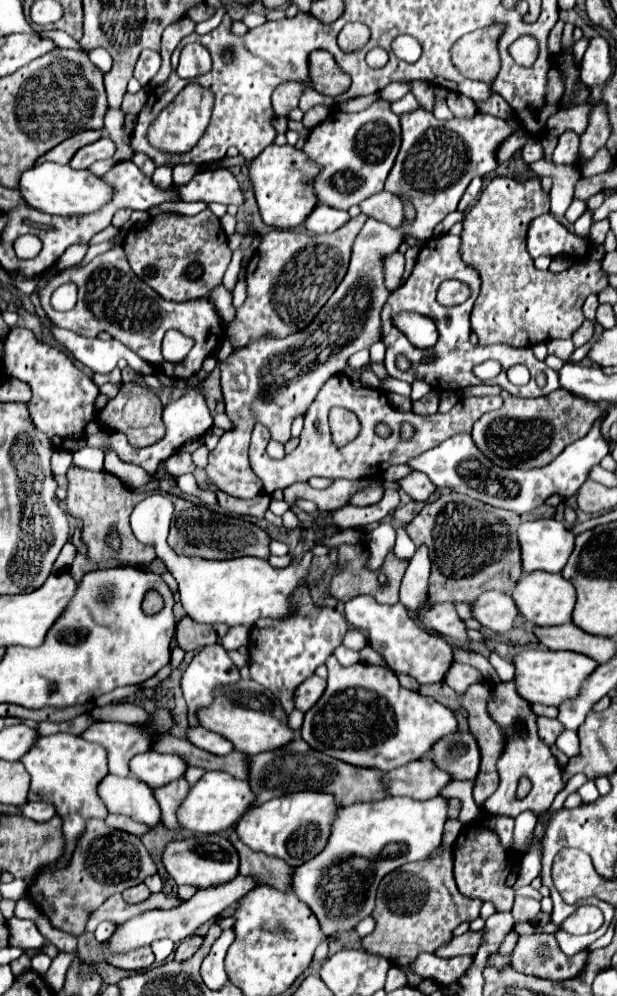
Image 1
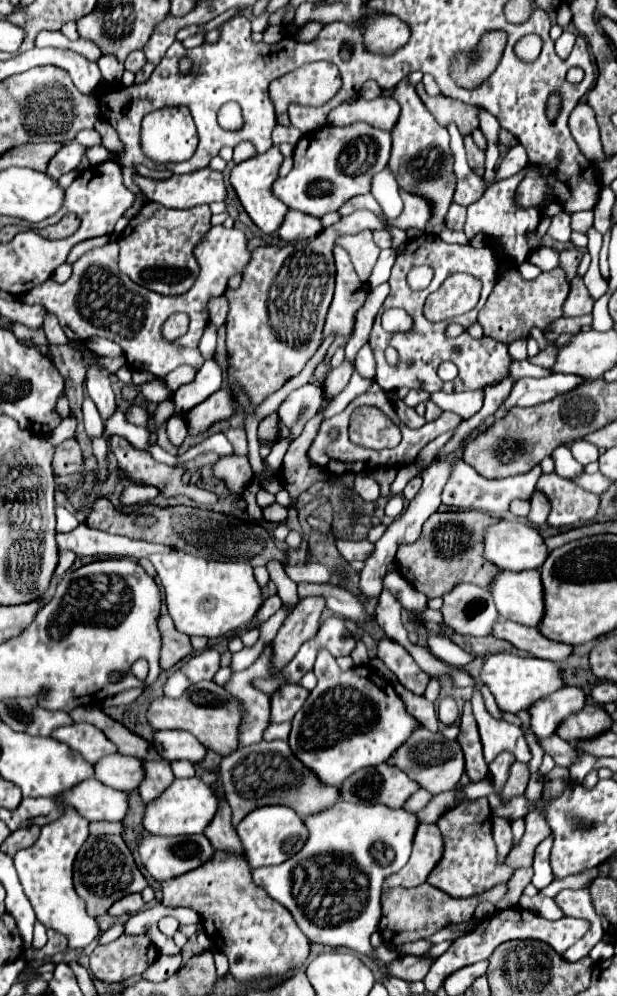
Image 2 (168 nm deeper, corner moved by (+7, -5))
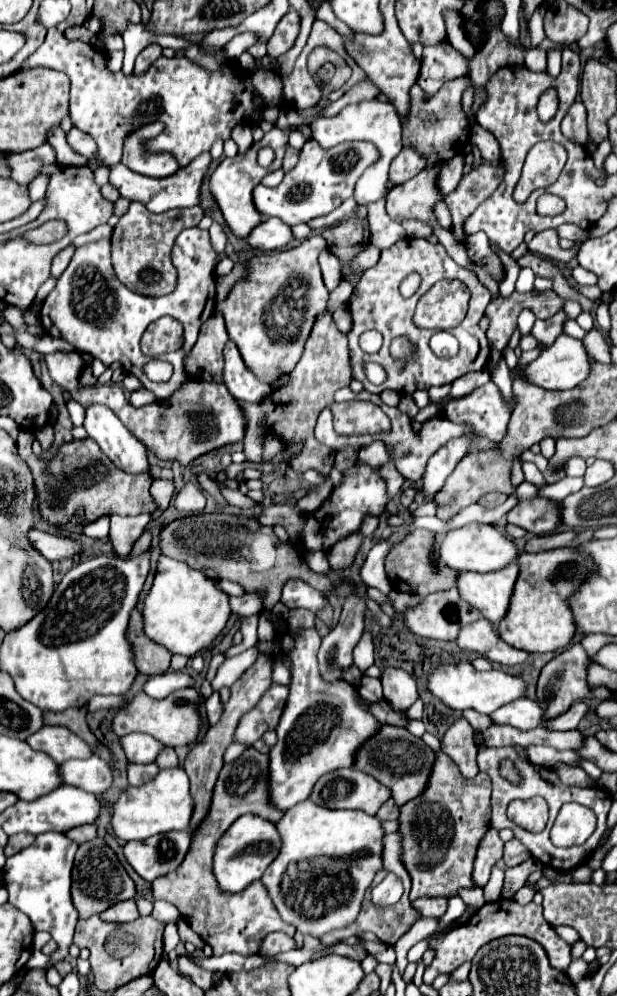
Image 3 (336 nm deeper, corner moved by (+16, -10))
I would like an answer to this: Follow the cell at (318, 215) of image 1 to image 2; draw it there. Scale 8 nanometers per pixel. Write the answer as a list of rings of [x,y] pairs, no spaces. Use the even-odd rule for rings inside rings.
[[[289,210],[285,222],[277,230],[277,234],[287,242],[297,240],[311,240],[323,230],[323,224],[319,218],[313,218],[309,214],[301,214],[299,210]]]

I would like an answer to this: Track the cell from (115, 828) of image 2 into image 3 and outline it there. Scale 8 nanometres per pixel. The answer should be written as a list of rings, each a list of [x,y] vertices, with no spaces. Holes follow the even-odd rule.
[[[80,825],[80,827],[74,827],[72,831],[66,831],[66,837],[80,845],[80,843],[86,843],[96,837],[96,827],[94,825]]]

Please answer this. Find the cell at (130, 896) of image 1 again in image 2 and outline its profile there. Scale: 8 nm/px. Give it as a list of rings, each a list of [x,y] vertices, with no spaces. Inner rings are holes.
[[[129,894],[129,896],[121,898],[119,902],[115,902],[115,904],[109,908],[109,914],[111,914],[111,916],[135,914],[135,912],[139,912],[143,906],[145,906],[145,902],[143,902],[141,894]]]

